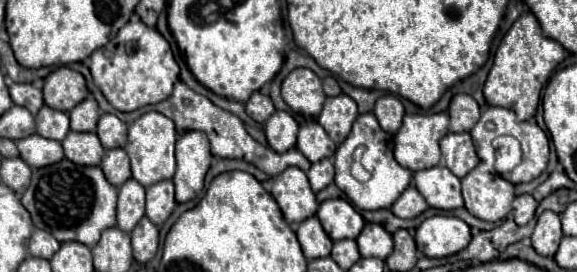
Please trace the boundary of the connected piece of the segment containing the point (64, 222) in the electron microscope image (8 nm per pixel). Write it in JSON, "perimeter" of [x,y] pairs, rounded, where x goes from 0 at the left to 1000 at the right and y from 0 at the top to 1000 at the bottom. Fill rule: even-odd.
{"perimeter":[[[118,585],[59,621],[55,673],[38,717],[38,754],[55,790],[59,835],[87,849],[104,893],[135,886],[163,908],[173,857],[201,827],[201,688],[184,665],[173,614],[142,614]]]}

